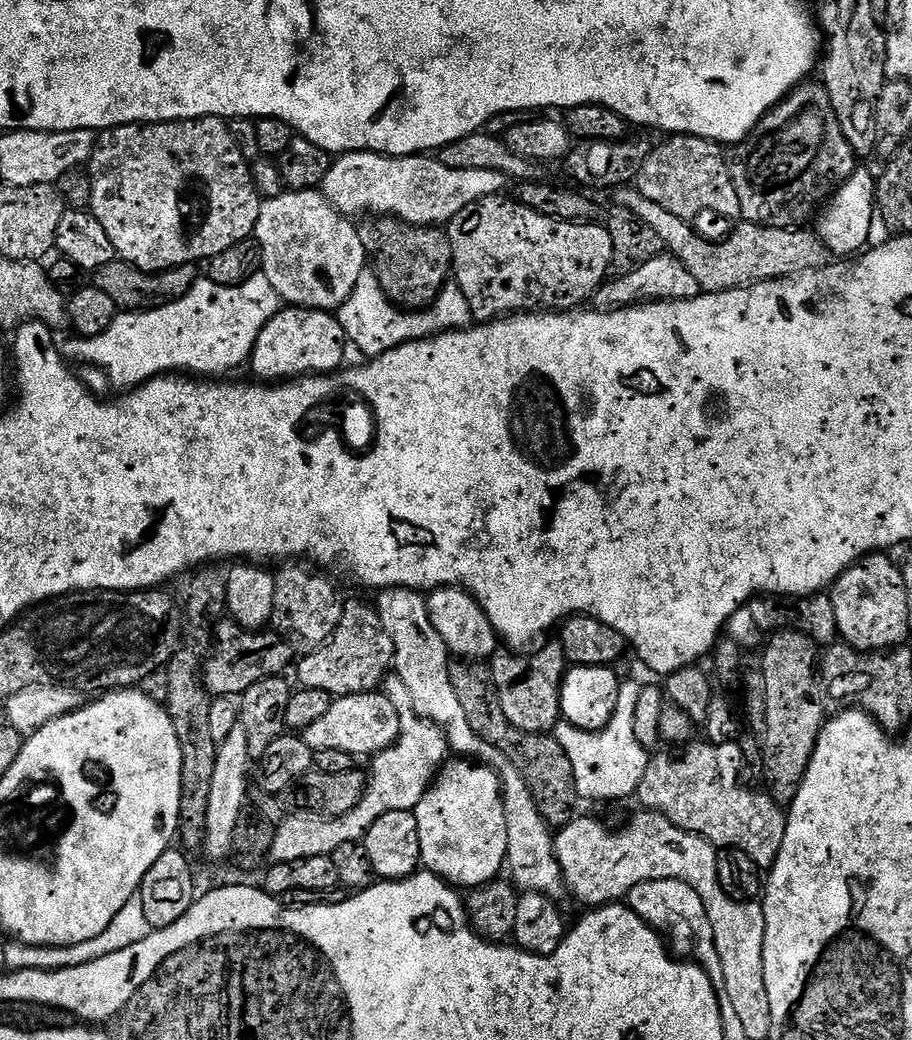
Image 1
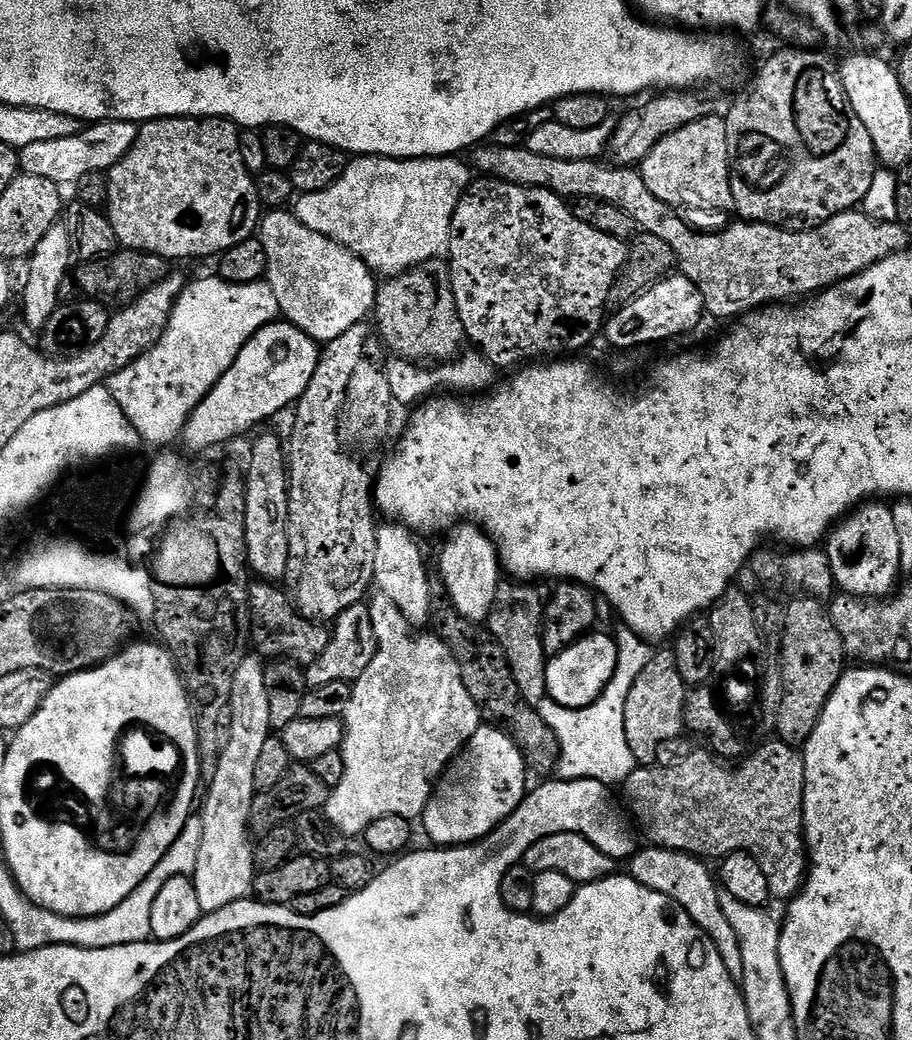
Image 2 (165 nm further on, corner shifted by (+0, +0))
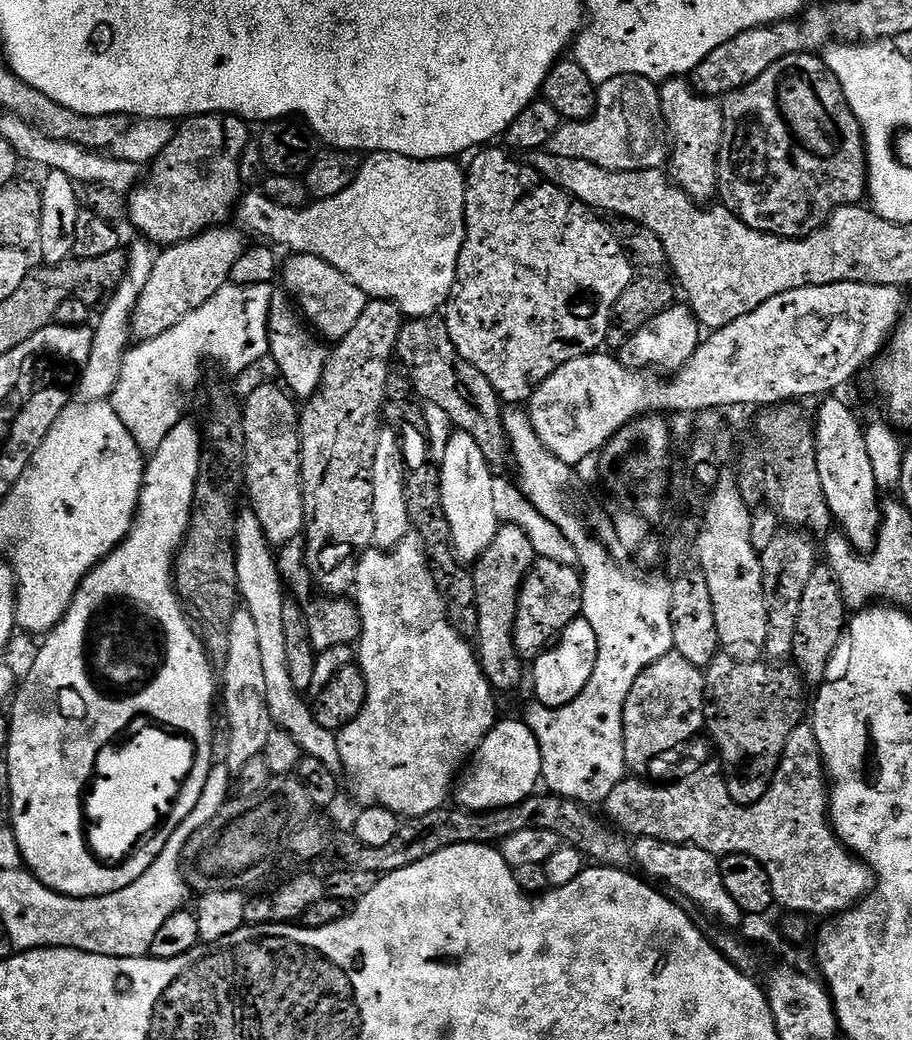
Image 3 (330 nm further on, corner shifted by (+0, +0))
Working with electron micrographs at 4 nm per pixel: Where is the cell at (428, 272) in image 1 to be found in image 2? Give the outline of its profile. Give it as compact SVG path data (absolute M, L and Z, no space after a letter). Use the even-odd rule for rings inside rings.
M443 259L427 260L381 283L376 289L374 327L387 351L401 360L423 365L424 360L452 362L466 344L464 327L456 309L452 274Z

